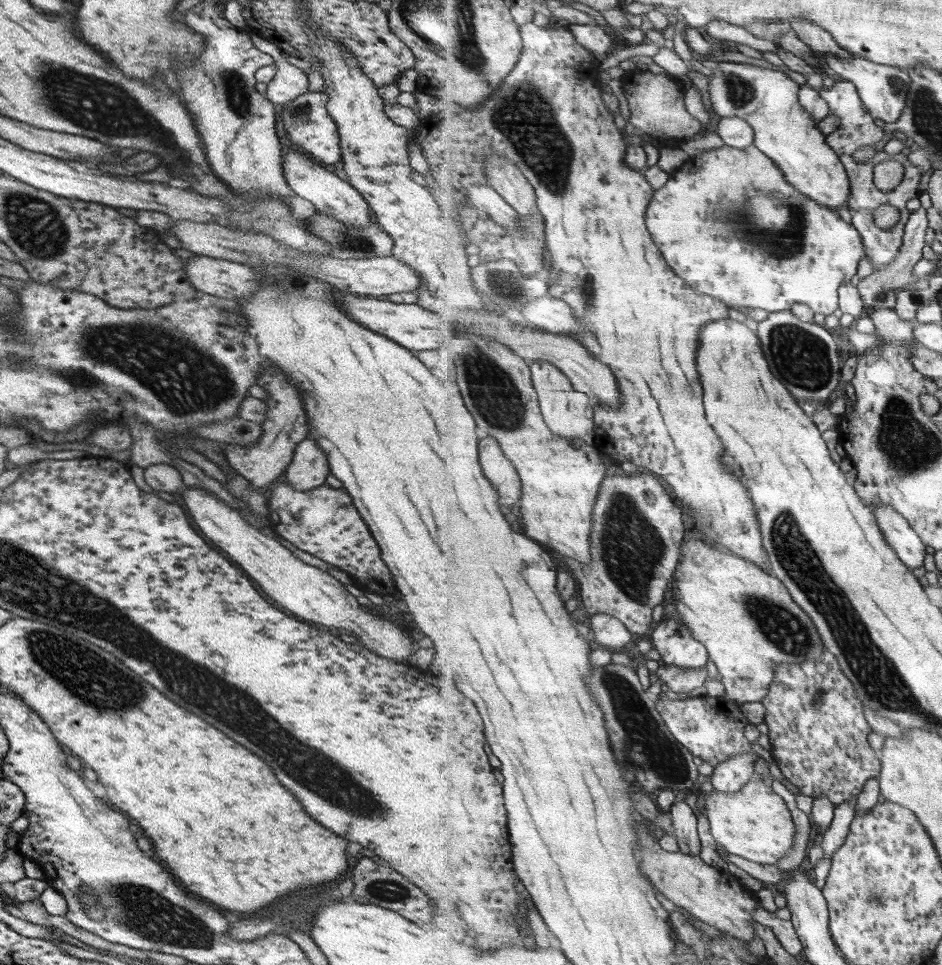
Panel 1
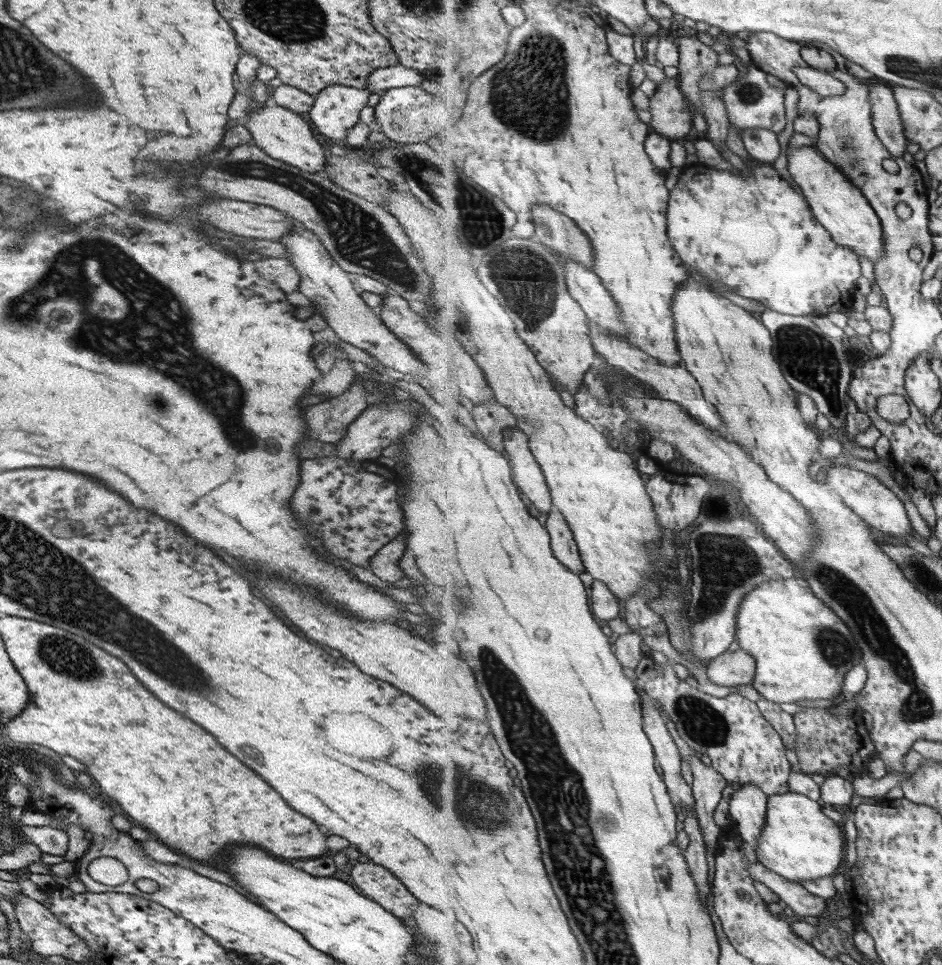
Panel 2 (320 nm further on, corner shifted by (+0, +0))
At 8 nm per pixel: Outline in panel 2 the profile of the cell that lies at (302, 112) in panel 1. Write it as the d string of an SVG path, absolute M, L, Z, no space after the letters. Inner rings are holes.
M338 84L326 86L314 95L308 113L309 122L319 134L331 140L341 140L358 122L359 110L366 106L370 93L366 88L358 89Z

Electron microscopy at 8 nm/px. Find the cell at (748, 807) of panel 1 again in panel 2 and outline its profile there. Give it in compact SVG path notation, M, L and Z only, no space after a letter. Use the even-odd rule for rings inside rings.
M789 791L767 799L767 824L763 828L758 846L758 862L793 882L817 880L834 876L843 868L845 860L845 835L842 824L836 823L818 801L807 795Z

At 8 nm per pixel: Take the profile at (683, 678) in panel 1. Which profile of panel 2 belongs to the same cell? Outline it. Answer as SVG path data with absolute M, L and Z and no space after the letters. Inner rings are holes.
M746 650L724 652L705 666L707 677L719 686L753 686L757 673L757 660Z

